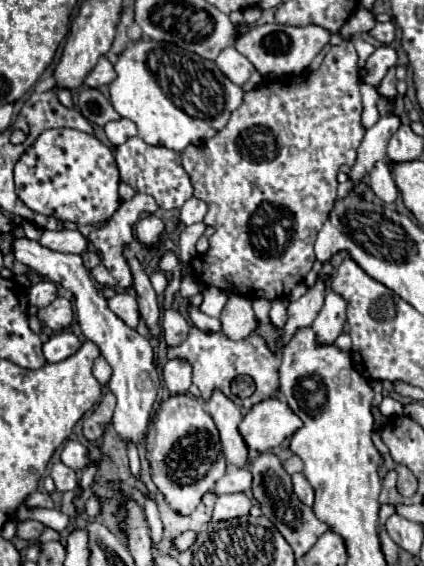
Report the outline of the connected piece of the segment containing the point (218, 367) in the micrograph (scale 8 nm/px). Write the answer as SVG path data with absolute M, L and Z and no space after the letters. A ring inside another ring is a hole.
M191 326L189 336L181 346L173 346L167 350L169 358L187 360L193 366L193 384L201 390L203 400L209 400L211 392L219 388L225 396L229 396L235 404L243 408L251 408L257 402L263 402L267 398L273 398L279 390L279 366L281 360L267 348L265 340L259 334L251 334L245 340L233 342L225 338L221 332L203 332L197 326ZM235 376L251 376L255 380L255 392L249 398L237 398L231 394L229 386Z

